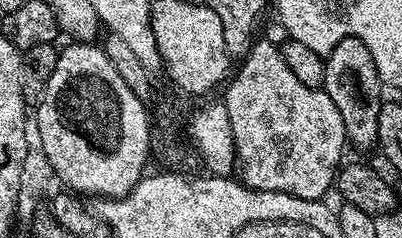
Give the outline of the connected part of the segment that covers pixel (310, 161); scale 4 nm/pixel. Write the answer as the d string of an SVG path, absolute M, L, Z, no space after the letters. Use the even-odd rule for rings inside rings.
M260 39L250 46L249 54L240 60L241 68L237 76L235 71L228 80L223 96L239 163L245 166L243 182L254 189L273 188L300 199L324 200L325 194L334 186L342 162L341 154L347 148L343 117L339 117L335 101L331 101L324 89L308 87L295 78L295 73L287 69L287 61L283 61L281 48L276 42L273 44L269 39Z

